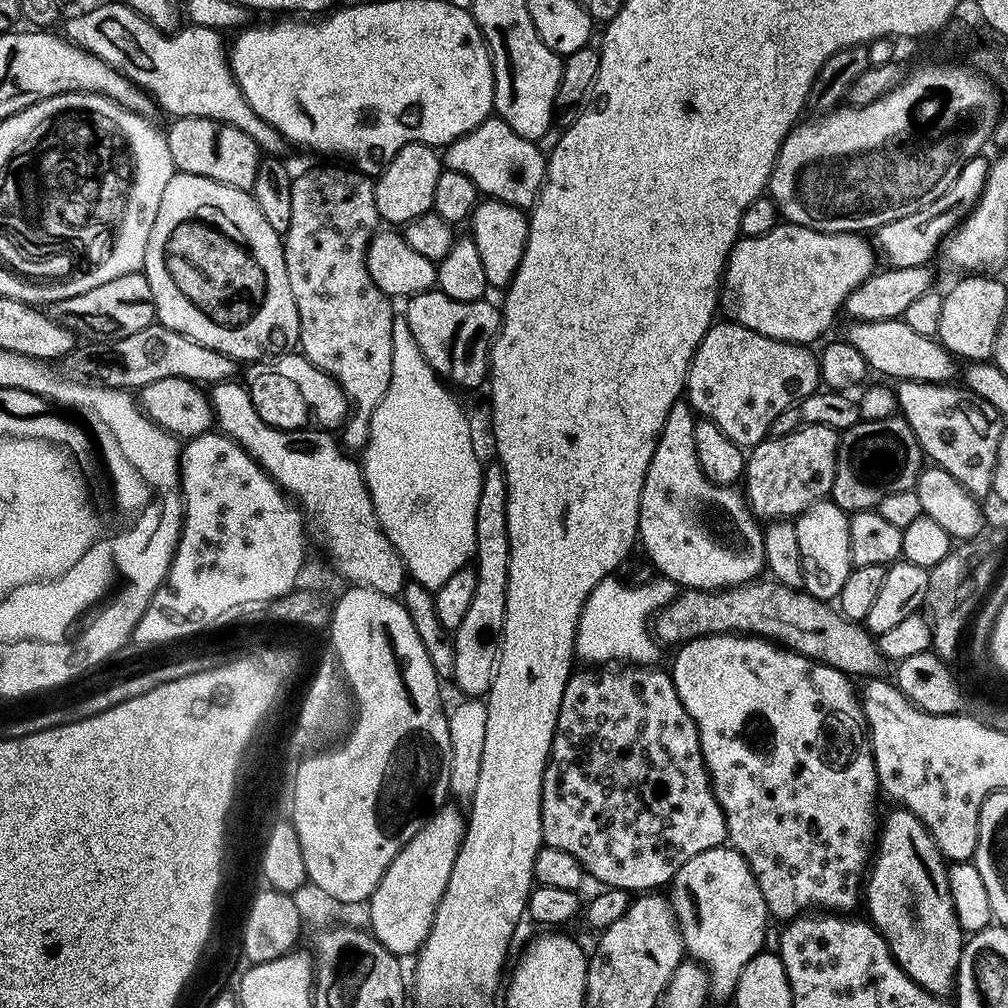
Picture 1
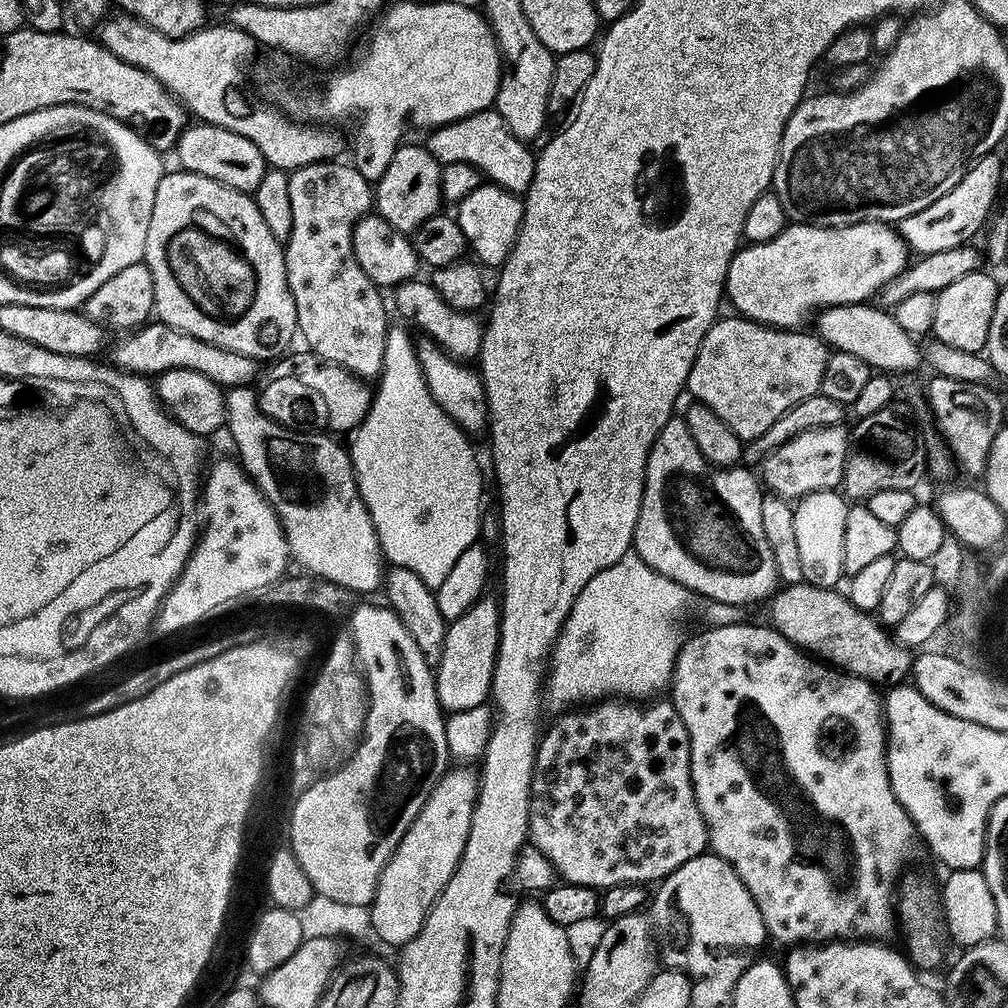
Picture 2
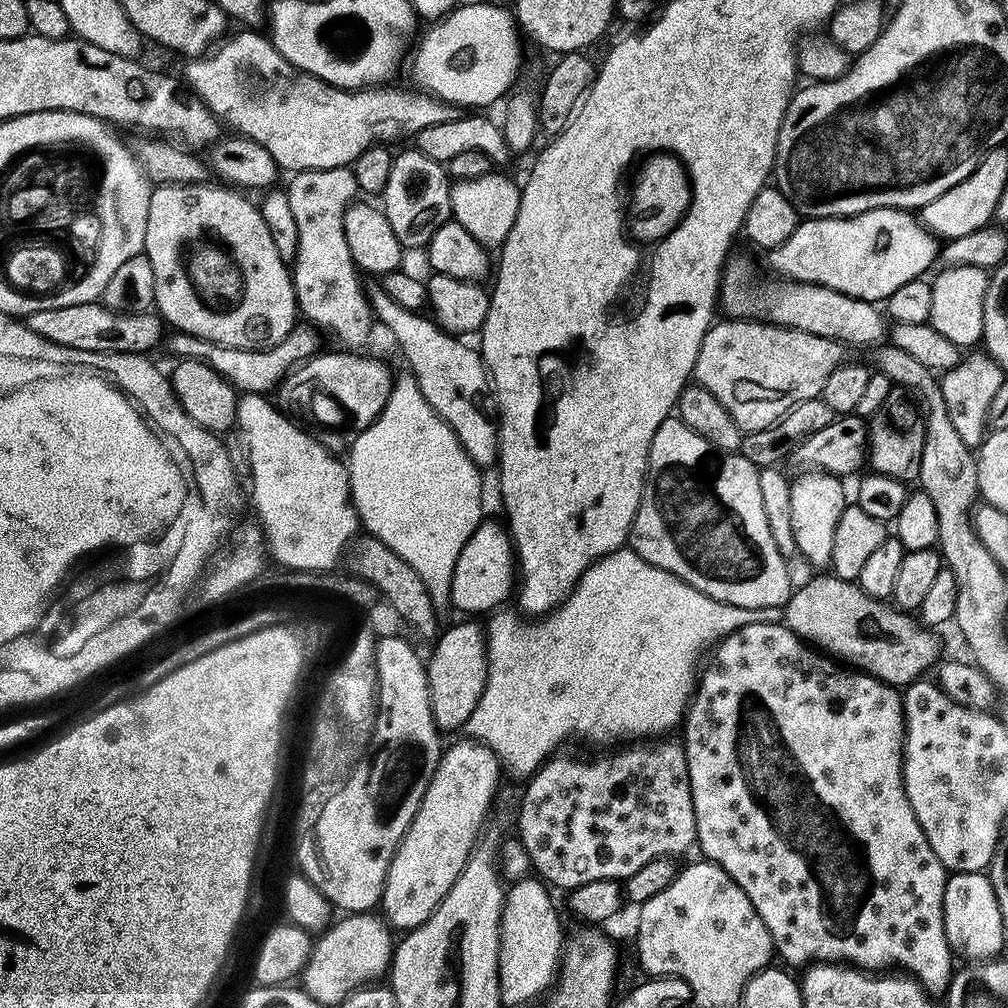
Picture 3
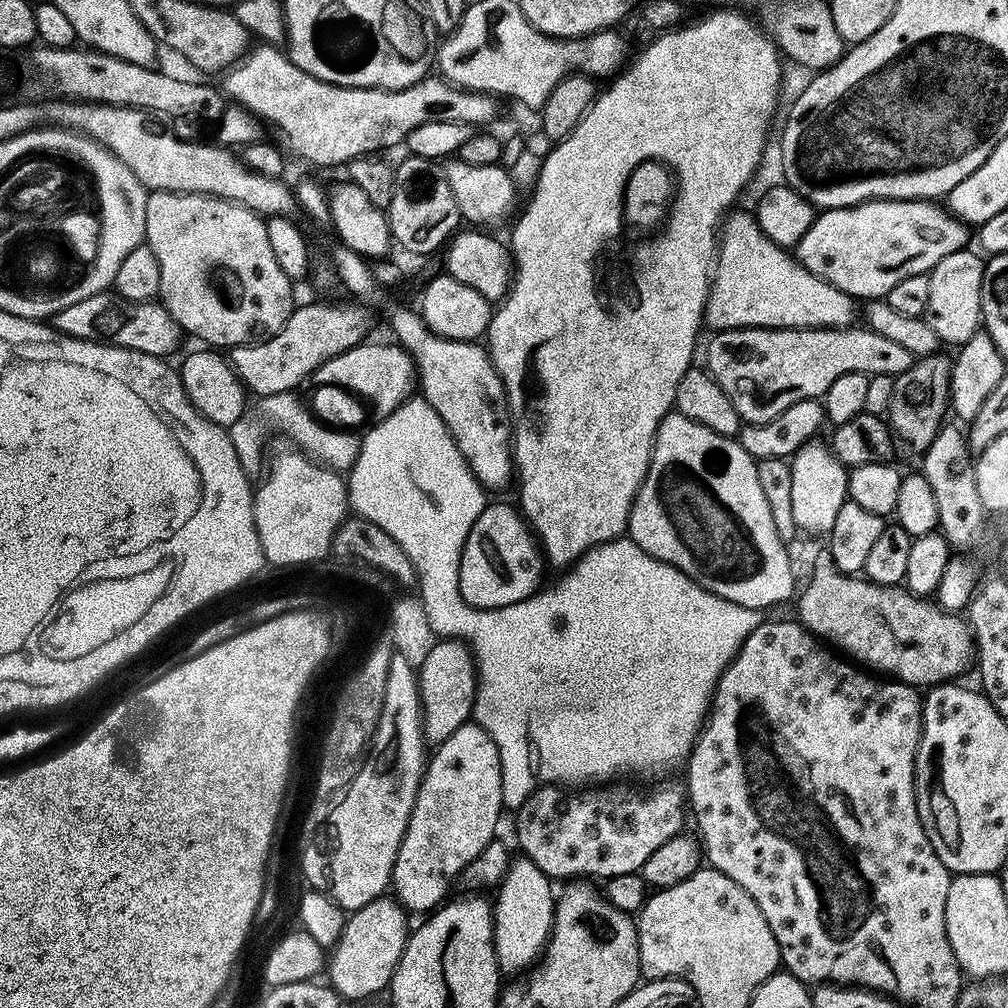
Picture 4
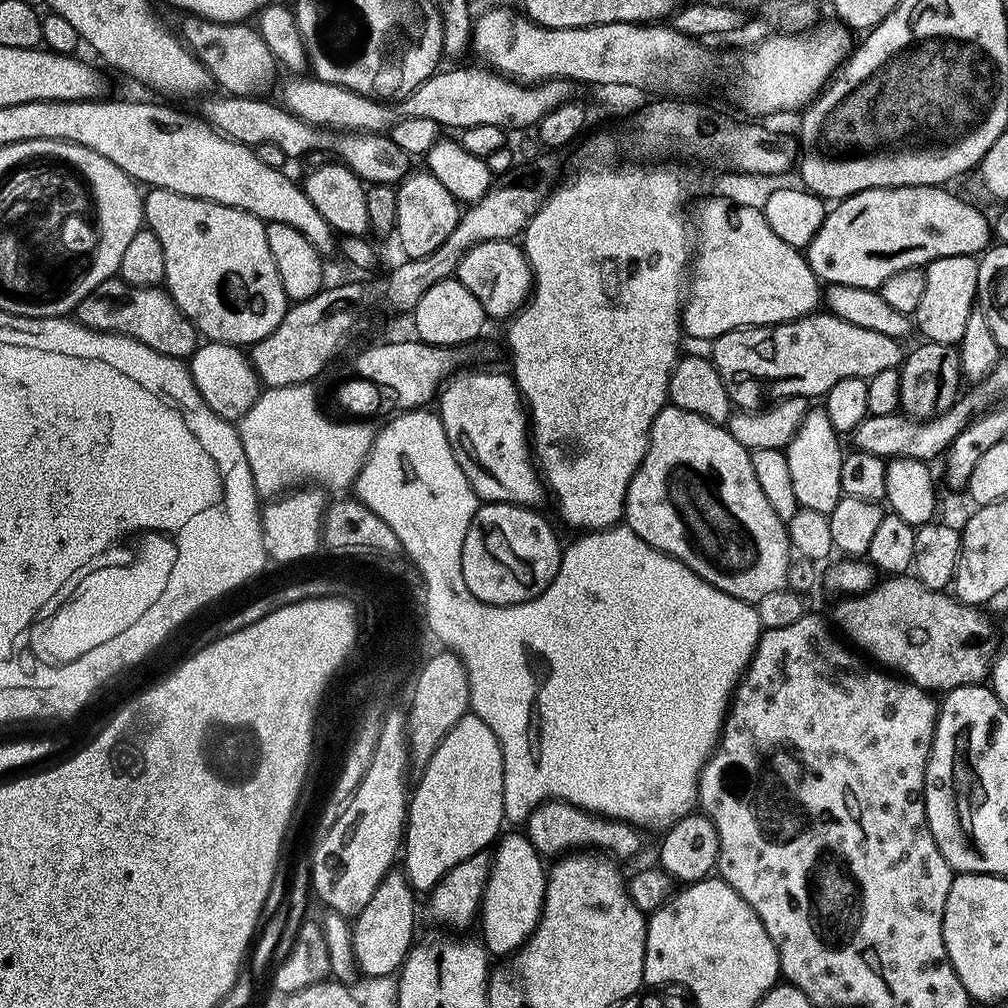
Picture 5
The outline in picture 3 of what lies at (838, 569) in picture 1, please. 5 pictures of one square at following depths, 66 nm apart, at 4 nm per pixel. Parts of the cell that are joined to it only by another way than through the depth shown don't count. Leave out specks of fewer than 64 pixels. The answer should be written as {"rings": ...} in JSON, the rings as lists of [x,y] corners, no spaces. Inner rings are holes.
{"rings":[[[815,470],[805,471],[800,477],[792,480],[790,490],[790,514],[794,517],[794,542],[796,551],[802,557],[805,556],[816,570],[824,570],[831,565],[832,551],[834,550],[834,526],[838,526],[838,518],[842,518],[842,510],[846,507],[844,500],[844,488],[841,477],[831,476],[828,472]]]}

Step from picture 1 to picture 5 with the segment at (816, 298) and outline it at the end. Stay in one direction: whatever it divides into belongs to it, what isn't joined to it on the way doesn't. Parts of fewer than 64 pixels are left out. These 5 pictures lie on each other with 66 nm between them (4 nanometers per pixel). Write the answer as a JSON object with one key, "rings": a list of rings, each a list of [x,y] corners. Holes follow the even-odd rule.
{"rings":[[[902,186],[901,188],[871,188],[839,201],[827,213],[806,249],[806,259],[816,279],[825,285],[841,284],[859,288],[879,288],[886,278],[898,270],[924,268],[939,256],[976,256],[989,247],[990,220],[972,204],[959,200],[944,186]]]}

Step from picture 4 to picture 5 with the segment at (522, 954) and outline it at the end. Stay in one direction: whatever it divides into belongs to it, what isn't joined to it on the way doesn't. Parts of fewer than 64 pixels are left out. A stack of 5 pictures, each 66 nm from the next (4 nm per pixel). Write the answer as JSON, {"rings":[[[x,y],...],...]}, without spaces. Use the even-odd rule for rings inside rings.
{"rings":[[[512,832],[501,835],[492,852],[492,869],[480,899],[478,913],[479,935],[489,953],[496,958],[507,958],[519,950],[532,935],[540,920],[544,905],[546,864],[527,835]]]}

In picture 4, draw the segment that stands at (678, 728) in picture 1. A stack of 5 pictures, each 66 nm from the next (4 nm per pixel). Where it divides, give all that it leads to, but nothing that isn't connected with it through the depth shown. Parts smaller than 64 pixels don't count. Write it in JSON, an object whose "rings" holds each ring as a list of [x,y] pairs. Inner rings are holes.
{"rings":[[[612,782],[607,786],[588,786],[583,790],[573,790],[568,786],[558,784],[541,784],[540,787],[534,789],[526,798],[526,802],[522,802],[520,808],[515,809],[516,816],[516,840],[520,843],[523,859],[534,862],[534,866],[538,866],[538,870],[542,870],[542,874],[546,874],[553,881],[572,882],[577,878],[592,878],[588,876],[601,876],[607,878],[609,876],[617,876],[618,874],[630,874],[631,872],[639,872],[640,868],[646,862],[646,858],[650,858],[650,854],[654,854],[654,850],[658,850],[658,846],[665,845],[670,842],[670,838],[681,835],[685,831],[684,828],[684,812],[686,816],[686,792],[683,787],[680,788],[676,784],[660,784],[657,788],[652,788],[649,792],[638,792],[630,788],[625,788],[622,782]]]}

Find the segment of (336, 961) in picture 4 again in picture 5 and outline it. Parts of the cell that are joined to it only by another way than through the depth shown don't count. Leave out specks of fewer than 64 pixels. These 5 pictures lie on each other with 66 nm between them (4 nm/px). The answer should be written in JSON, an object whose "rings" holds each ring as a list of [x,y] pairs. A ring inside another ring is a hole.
{"rings":[[[392,870],[374,890],[374,898],[354,918],[352,945],[356,967],[365,977],[389,976],[399,969],[414,943],[417,893],[403,871]]]}

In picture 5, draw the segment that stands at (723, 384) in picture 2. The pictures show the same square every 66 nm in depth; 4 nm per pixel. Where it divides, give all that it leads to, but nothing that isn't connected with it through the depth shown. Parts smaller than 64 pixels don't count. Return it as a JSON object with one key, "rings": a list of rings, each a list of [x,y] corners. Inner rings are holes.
{"rings":[[[817,310],[811,316],[803,316],[797,320],[787,320],[785,324],[769,324],[767,326],[757,326],[754,328],[736,328],[732,332],[722,334],[717,340],[711,341],[710,359],[713,366],[718,370],[718,374],[723,378],[724,385],[728,391],[728,396],[732,399],[733,405],[740,410],[748,410],[753,407],[752,396],[748,393],[748,376],[753,376],[754,379],[760,380],[760,384],[764,388],[768,388],[768,392],[772,398],[787,398],[790,396],[806,396],[809,398],[823,397],[824,393],[830,390],[830,386],[834,386],[834,382],[842,382],[842,378],[867,378],[874,372],[882,370],[890,370],[891,368],[899,369],[905,355],[905,349],[902,347],[901,341],[891,340],[886,334],[878,334],[878,330],[862,330],[862,326],[854,326],[854,322],[846,322],[842,318],[833,316],[827,310]]]}

